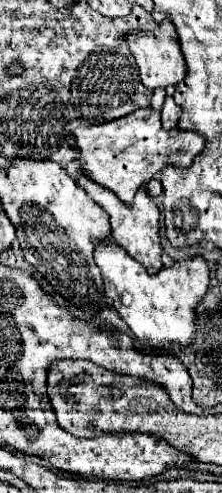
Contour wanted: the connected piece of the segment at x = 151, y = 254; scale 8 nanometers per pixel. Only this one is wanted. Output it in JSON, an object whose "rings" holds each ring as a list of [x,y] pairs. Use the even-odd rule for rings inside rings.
{"rings":[[[81,169],[75,173],[77,183],[87,191],[87,195],[99,203],[111,219],[111,239],[117,241],[133,259],[137,259],[139,263],[143,263],[147,267],[149,273],[155,273],[161,269],[161,243],[159,243],[159,209],[153,203],[149,191],[145,187],[141,187],[141,191],[137,191],[135,195],[135,203],[133,207],[129,207],[127,203],[121,203],[121,199],[117,199],[117,195],[113,195],[113,191],[109,191],[107,187],[101,187],[99,183],[93,183],[93,179],[89,179]]]}

